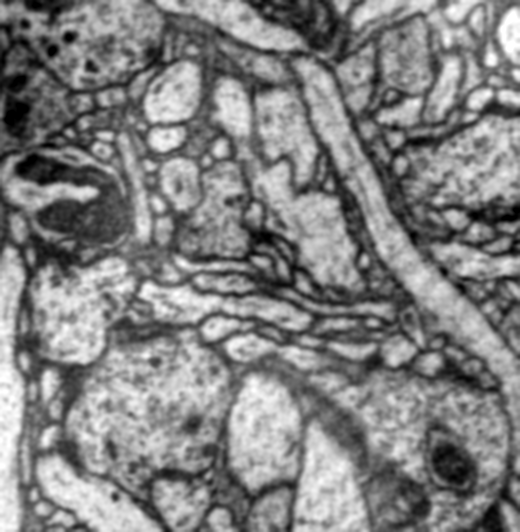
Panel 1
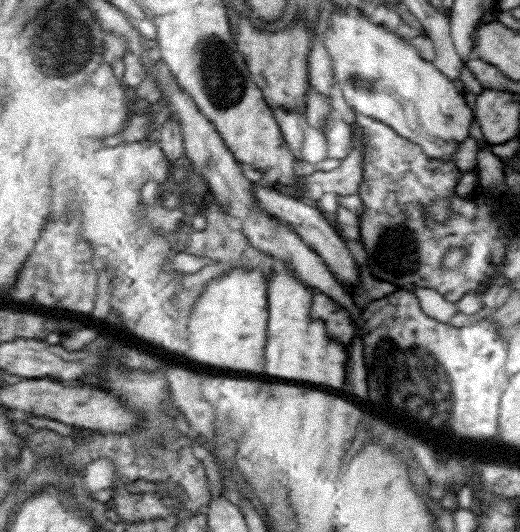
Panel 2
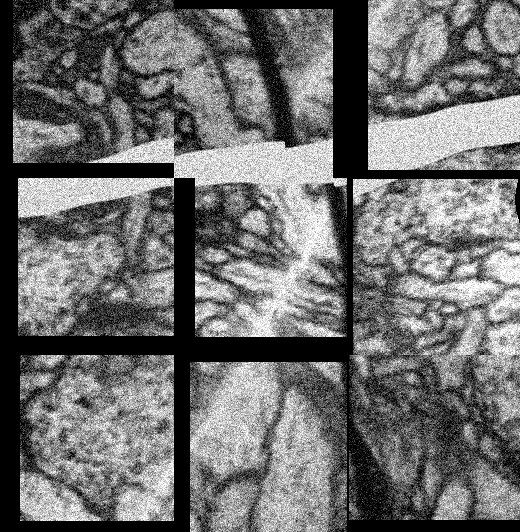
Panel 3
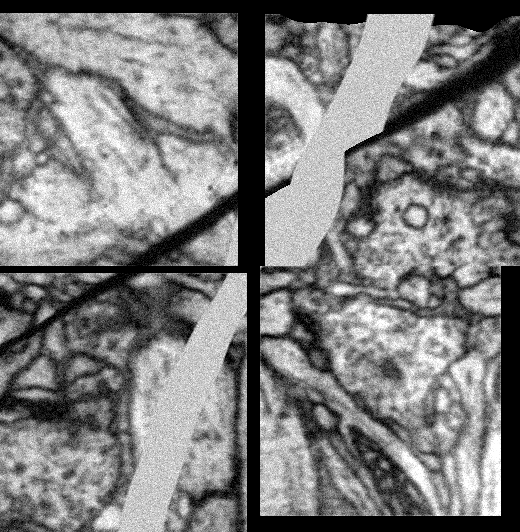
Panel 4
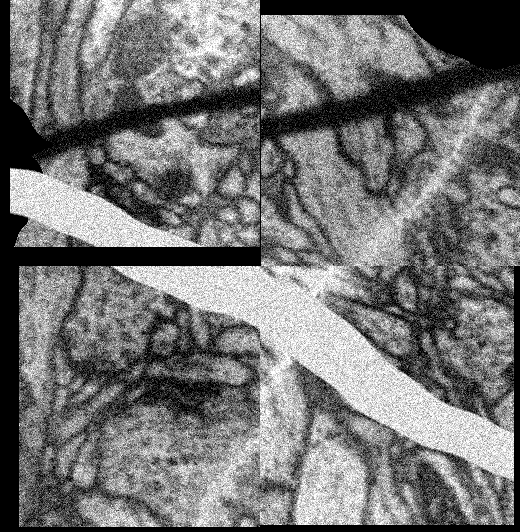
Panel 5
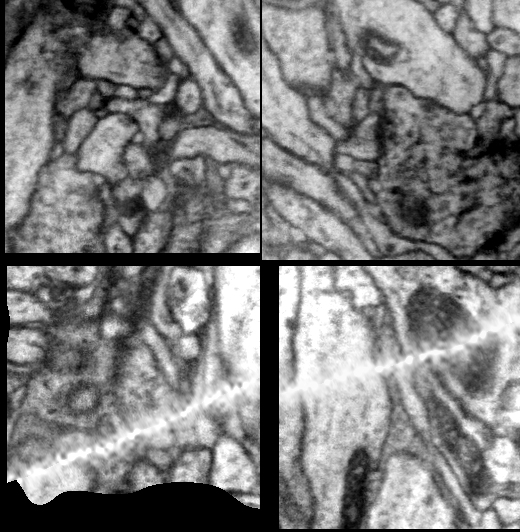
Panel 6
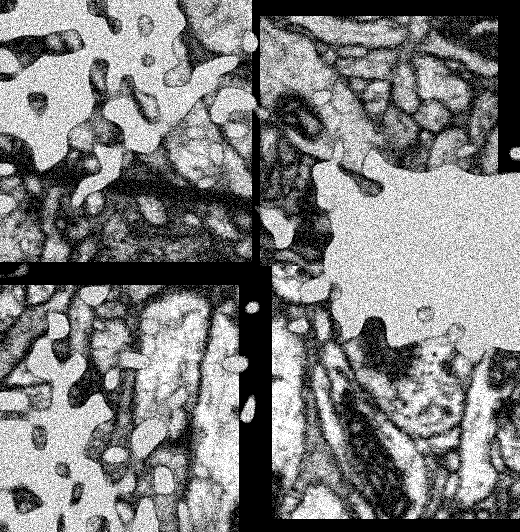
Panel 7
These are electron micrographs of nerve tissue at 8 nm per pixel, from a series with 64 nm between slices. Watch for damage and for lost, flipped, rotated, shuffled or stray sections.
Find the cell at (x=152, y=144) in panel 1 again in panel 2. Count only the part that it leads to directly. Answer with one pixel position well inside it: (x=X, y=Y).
(x=172, y=140)

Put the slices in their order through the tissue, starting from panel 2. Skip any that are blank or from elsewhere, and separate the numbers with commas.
2, 6, 7, 4, 5, 3, 1

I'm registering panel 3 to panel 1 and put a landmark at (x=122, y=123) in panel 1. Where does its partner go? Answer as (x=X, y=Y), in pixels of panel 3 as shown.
(x=110, y=63)

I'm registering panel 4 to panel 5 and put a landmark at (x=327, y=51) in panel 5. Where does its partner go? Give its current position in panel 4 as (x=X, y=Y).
(x=111, y=59)

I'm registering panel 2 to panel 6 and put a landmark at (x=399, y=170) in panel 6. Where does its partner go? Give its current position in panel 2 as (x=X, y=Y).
(x=383, y=210)

